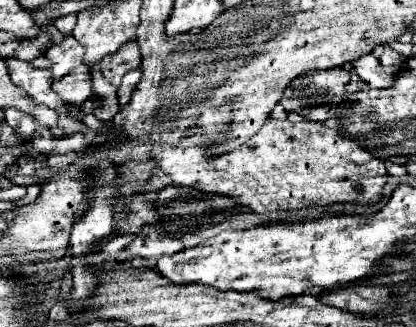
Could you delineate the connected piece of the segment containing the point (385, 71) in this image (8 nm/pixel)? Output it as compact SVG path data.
M373 55L359 57L357 61L351 61L351 65L359 73L359 77L369 83L369 87L393 85L393 81L397 77L397 69L395 67L381 65L381 61L377 57L373 57Z

